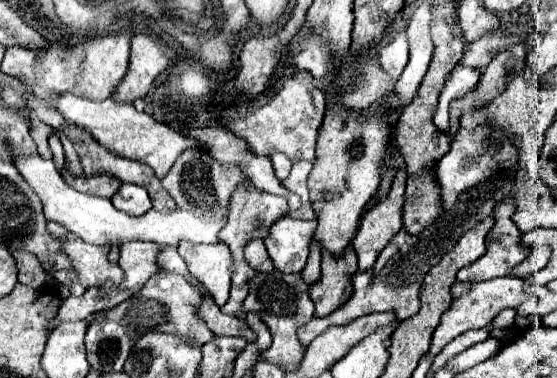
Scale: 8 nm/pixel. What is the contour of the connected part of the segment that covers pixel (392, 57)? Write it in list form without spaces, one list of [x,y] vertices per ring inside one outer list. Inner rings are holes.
[[[398,30],[392,42],[378,52],[378,60],[392,78],[402,74],[402,68],[408,64],[408,36],[404,30]]]

